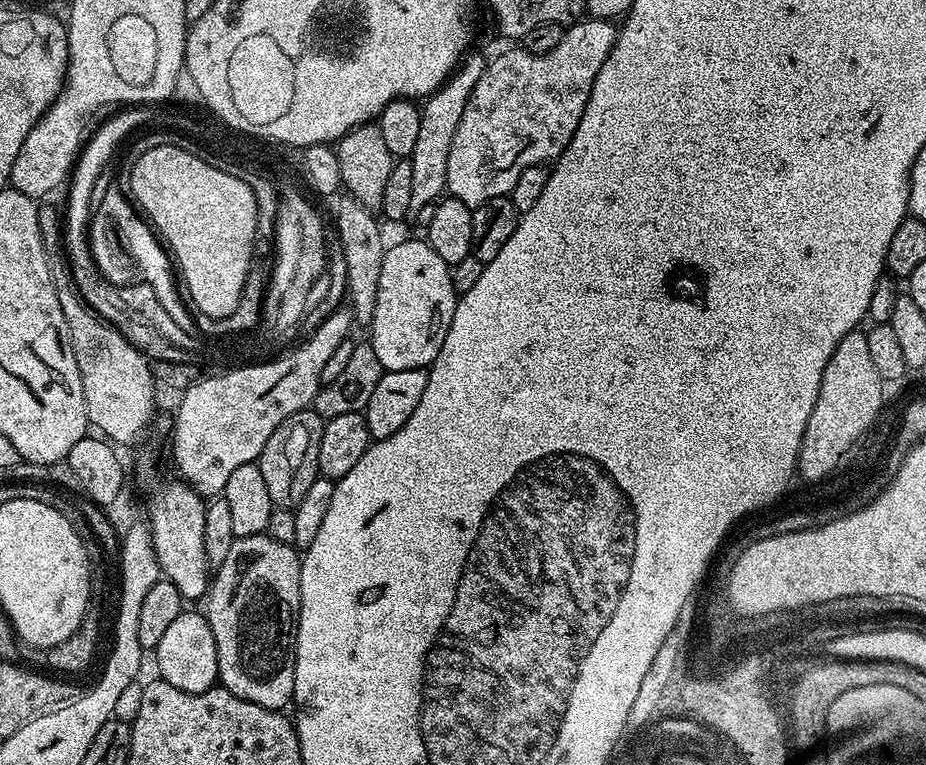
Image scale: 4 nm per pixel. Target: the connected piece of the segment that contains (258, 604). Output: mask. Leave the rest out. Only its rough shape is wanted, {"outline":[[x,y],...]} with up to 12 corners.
{"outline":[[237,536],[206,593],[218,680],[293,703],[301,553]]}

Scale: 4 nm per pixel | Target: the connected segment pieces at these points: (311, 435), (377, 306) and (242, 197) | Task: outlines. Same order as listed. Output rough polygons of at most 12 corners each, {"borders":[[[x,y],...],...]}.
{"borders":[[[311,407],[270,434],[258,463],[275,507],[295,510],[320,471]],[[427,239],[385,251],[370,343],[427,369],[450,330],[452,269]],[[174,145],[131,199],[197,312],[234,314],[254,259],[250,186]]]}

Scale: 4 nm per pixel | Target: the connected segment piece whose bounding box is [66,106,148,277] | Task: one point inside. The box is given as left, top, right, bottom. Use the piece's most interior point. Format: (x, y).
(93, 158)

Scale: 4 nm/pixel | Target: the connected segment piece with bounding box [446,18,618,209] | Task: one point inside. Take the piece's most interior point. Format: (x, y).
(524, 111)

